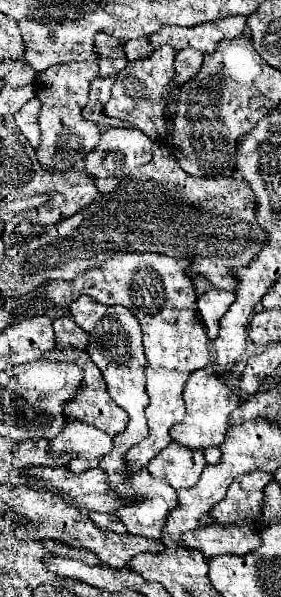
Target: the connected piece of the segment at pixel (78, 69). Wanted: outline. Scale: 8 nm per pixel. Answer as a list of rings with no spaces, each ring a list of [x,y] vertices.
[[[70,62],[60,66],[50,66],[50,70],[40,72],[34,80],[36,98],[42,100],[42,110],[38,116],[42,142],[38,146],[38,162],[46,170],[70,170],[80,162],[90,150],[96,148],[100,140],[100,128],[82,116],[82,108],[88,102],[90,82],[98,78],[96,62]]]

